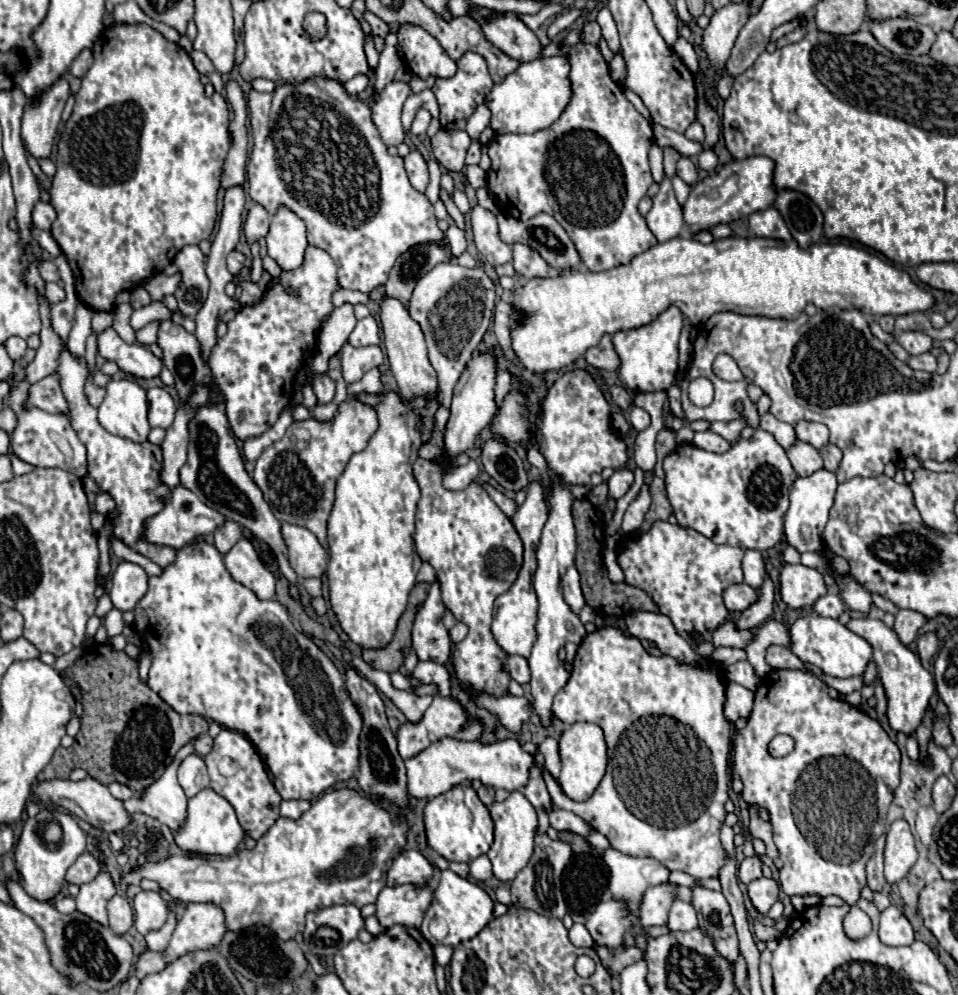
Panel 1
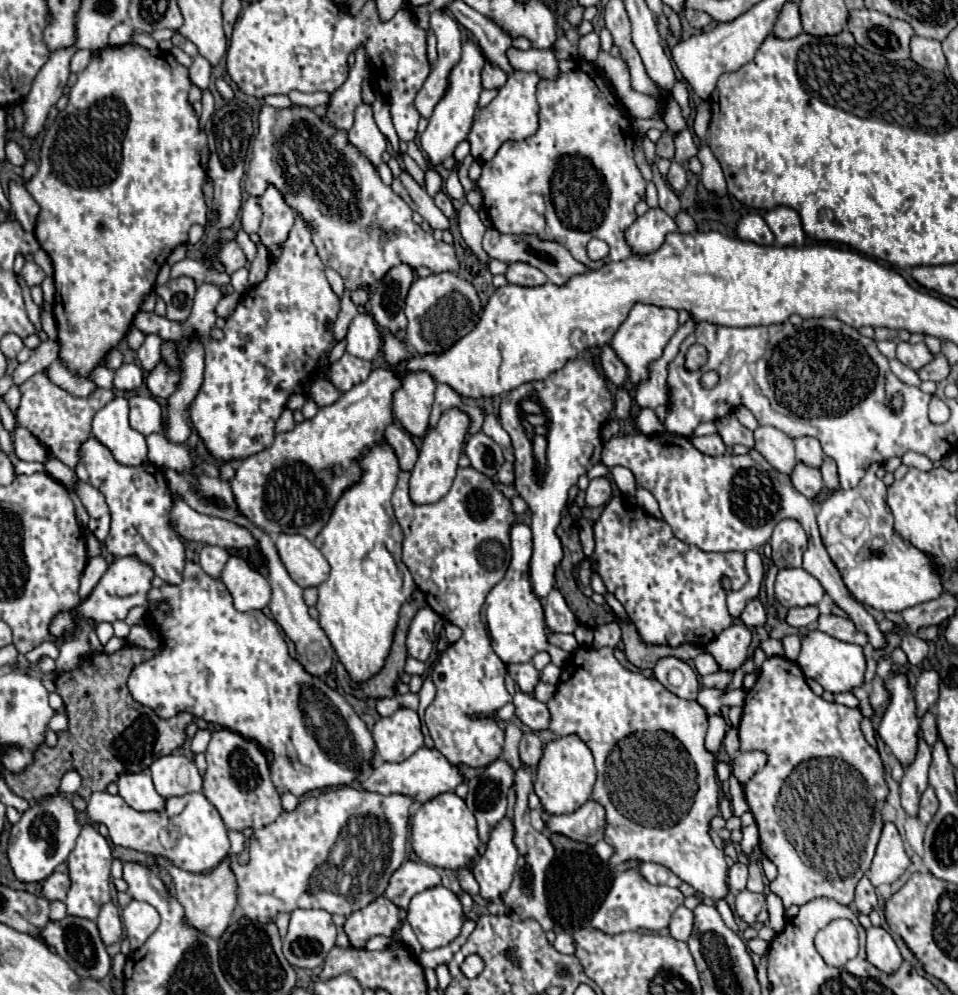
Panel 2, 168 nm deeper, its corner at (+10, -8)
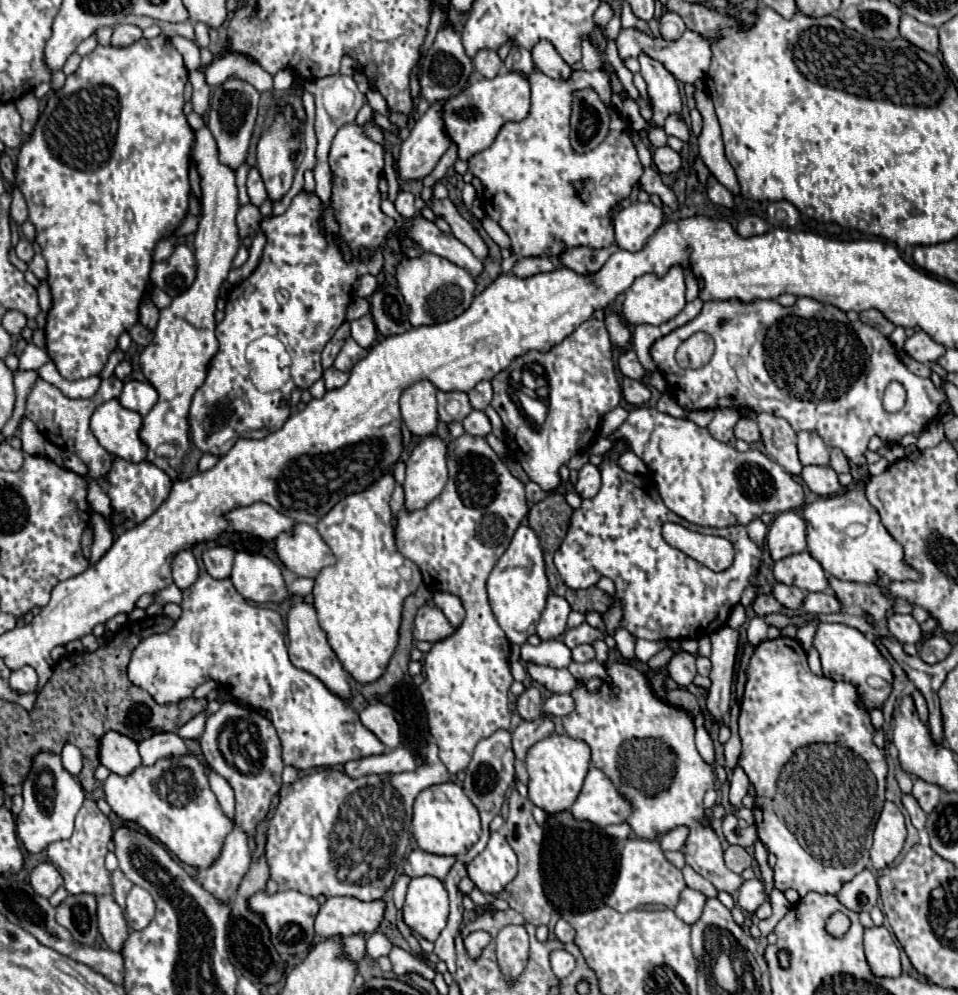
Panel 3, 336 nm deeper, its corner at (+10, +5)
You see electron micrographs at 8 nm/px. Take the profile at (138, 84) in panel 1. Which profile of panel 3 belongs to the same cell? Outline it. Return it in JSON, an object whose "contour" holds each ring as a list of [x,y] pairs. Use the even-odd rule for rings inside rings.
{"contour":[[[158,35],[154,39],[142,37],[140,41],[128,47],[98,45],[90,55],[82,57],[82,63],[76,69],[76,73],[66,77],[66,85],[60,91],[54,91],[48,95],[42,123],[36,123],[32,137],[22,145],[18,153],[16,181],[26,199],[30,221],[36,227],[36,241],[42,247],[42,255],[48,263],[48,285],[52,291],[52,309],[48,311],[48,321],[46,321],[46,351],[50,359],[56,363],[64,379],[84,379],[84,377],[100,375],[110,353],[116,349],[118,337],[124,331],[128,331],[134,323],[138,323],[138,307],[148,287],[152,255],[158,241],[170,237],[188,213],[188,205],[192,199],[188,167],[190,167],[190,153],[194,145],[194,131],[188,125],[186,115],[182,111],[184,107],[182,91],[186,81],[188,81],[188,69],[184,67],[182,55],[174,49],[174,45],[166,35]]]}

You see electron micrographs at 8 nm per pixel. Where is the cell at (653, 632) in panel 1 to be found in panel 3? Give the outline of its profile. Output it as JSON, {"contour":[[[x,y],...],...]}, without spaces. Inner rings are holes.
{"contour":[[[678,651],[668,661],[666,671],[680,687],[688,687],[694,681],[694,677],[696,677],[696,657],[686,653],[686,651]]]}

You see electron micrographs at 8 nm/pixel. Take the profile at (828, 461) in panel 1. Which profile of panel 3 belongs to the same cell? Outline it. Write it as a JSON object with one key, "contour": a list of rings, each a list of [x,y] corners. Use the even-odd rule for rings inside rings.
{"contour":[[[836,447],[830,449],[830,467],[836,471],[836,473],[846,473],[850,471],[850,463],[846,459],[846,455],[842,451],[838,451]]]}

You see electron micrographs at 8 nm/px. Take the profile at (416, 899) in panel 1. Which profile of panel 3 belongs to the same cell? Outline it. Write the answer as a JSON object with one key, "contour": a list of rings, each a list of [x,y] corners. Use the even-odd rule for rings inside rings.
{"contour":[[[330,897],[318,911],[314,929],[322,937],[374,933],[386,913],[384,899],[360,901],[356,897]]]}

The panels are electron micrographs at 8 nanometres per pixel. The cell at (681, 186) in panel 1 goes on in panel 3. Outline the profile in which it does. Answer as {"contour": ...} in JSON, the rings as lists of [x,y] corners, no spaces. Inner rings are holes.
{"contour":[[[642,53],[638,57],[640,61],[640,73],[648,85],[648,95],[652,99],[652,121],[654,125],[650,127],[648,139],[654,147],[664,147],[666,145],[666,133],[662,129],[664,119],[670,113],[680,113],[682,109],[682,99],[680,99],[680,91],[676,85],[676,77],[656,59],[648,57],[646,53]]]}

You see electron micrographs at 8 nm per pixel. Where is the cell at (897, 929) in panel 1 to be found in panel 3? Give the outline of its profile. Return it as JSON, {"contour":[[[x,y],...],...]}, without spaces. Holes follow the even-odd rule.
{"contour":[[[884,925],[864,931],[864,951],[874,975],[900,975],[900,949],[896,945],[896,939]]]}

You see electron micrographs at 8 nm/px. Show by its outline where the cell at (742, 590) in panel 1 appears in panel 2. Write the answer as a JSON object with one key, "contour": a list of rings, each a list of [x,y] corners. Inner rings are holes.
{"contour":[[[758,598],[750,600],[740,616],[740,620],[746,624],[746,626],[764,626],[766,624],[766,610],[762,606],[762,602]]]}

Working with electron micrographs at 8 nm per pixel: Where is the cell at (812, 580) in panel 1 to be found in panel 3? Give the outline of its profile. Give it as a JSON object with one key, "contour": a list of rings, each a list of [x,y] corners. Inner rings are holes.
{"contour":[[[808,551],[776,561],[774,579],[784,585],[796,585],[804,593],[828,591],[828,579],[824,575],[824,569]]]}

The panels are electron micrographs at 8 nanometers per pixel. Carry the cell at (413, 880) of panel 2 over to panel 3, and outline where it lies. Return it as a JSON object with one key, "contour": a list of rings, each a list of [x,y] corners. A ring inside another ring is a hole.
{"contour":[[[414,849],[406,857],[402,873],[408,875],[410,879],[432,875],[432,877],[438,877],[440,881],[444,881],[444,877],[448,875],[450,867],[454,865],[454,861],[456,861],[456,857],[440,857],[440,855],[426,853],[422,849]]]}

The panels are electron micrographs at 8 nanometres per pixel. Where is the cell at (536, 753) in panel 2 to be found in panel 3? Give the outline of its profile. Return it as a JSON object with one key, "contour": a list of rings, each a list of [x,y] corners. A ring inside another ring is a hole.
{"contour":[[[526,689],[520,697],[518,697],[518,713],[524,721],[534,721],[542,715],[542,699],[540,699],[540,693],[538,689]]]}

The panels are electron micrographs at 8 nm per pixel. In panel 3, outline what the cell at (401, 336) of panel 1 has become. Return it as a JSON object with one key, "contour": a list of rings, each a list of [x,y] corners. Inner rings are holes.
{"contour":[[[428,379],[408,387],[400,397],[400,411],[404,423],[414,435],[426,437],[434,433],[438,427],[436,387]]]}

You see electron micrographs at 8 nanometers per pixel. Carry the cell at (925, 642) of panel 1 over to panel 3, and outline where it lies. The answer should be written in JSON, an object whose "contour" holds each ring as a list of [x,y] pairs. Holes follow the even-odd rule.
{"contour":[[[894,613],[888,619],[888,629],[900,643],[918,643],[922,639],[922,629],[912,615]]]}

